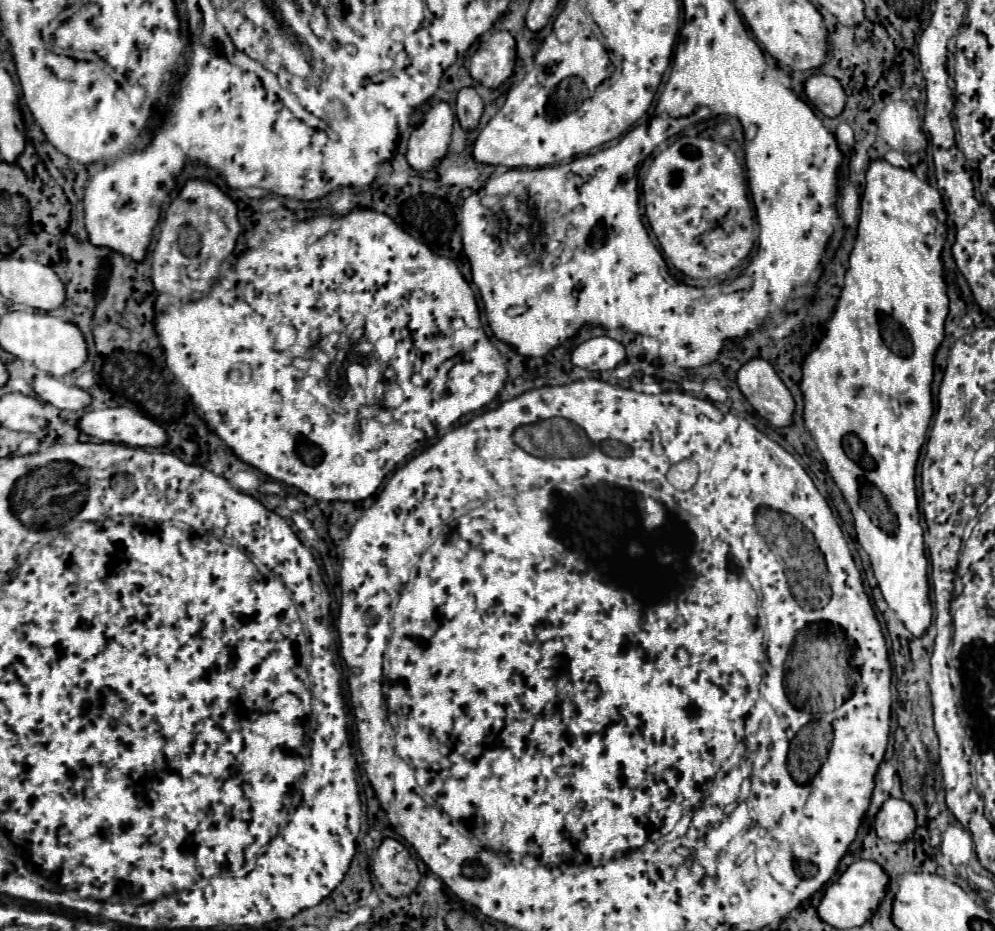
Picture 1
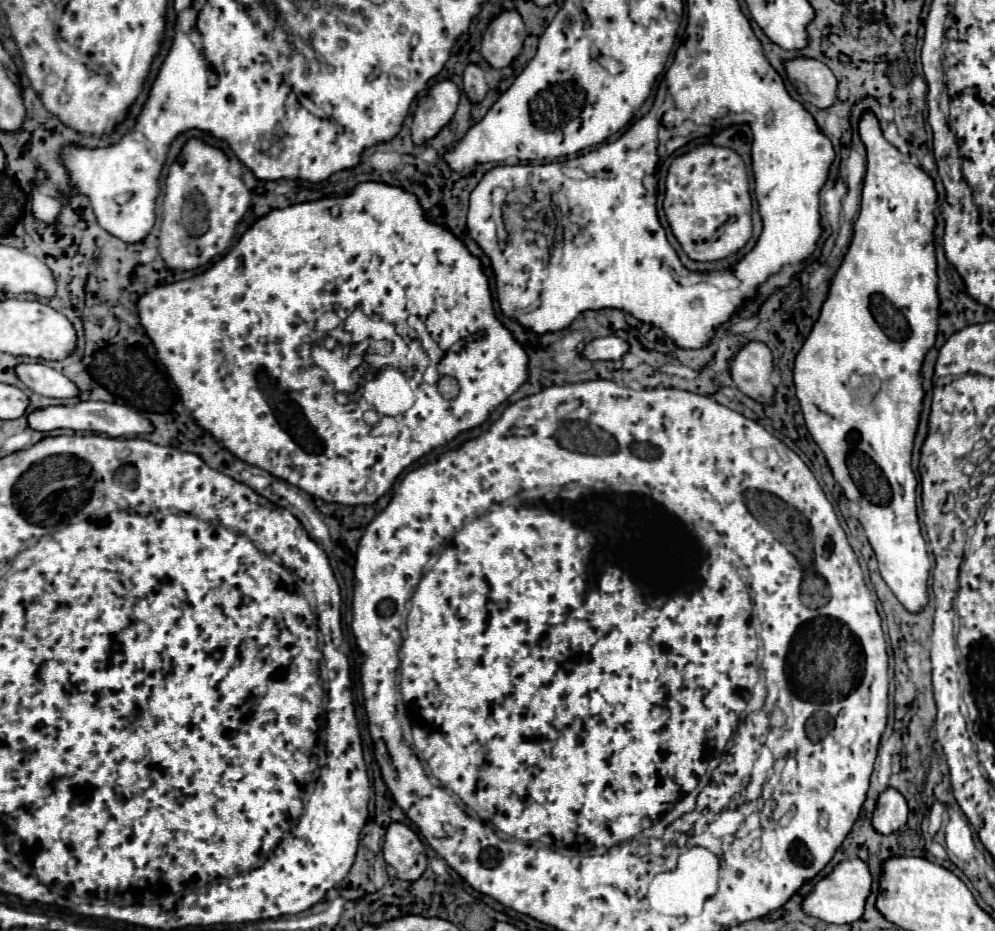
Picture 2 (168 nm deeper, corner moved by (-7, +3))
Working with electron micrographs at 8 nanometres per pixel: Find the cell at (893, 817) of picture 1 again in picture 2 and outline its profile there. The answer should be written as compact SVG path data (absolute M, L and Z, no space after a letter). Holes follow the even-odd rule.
M889 786L879 794L875 802L871 824L879 834L891 834L907 822L907 814L907 800L895 788Z

